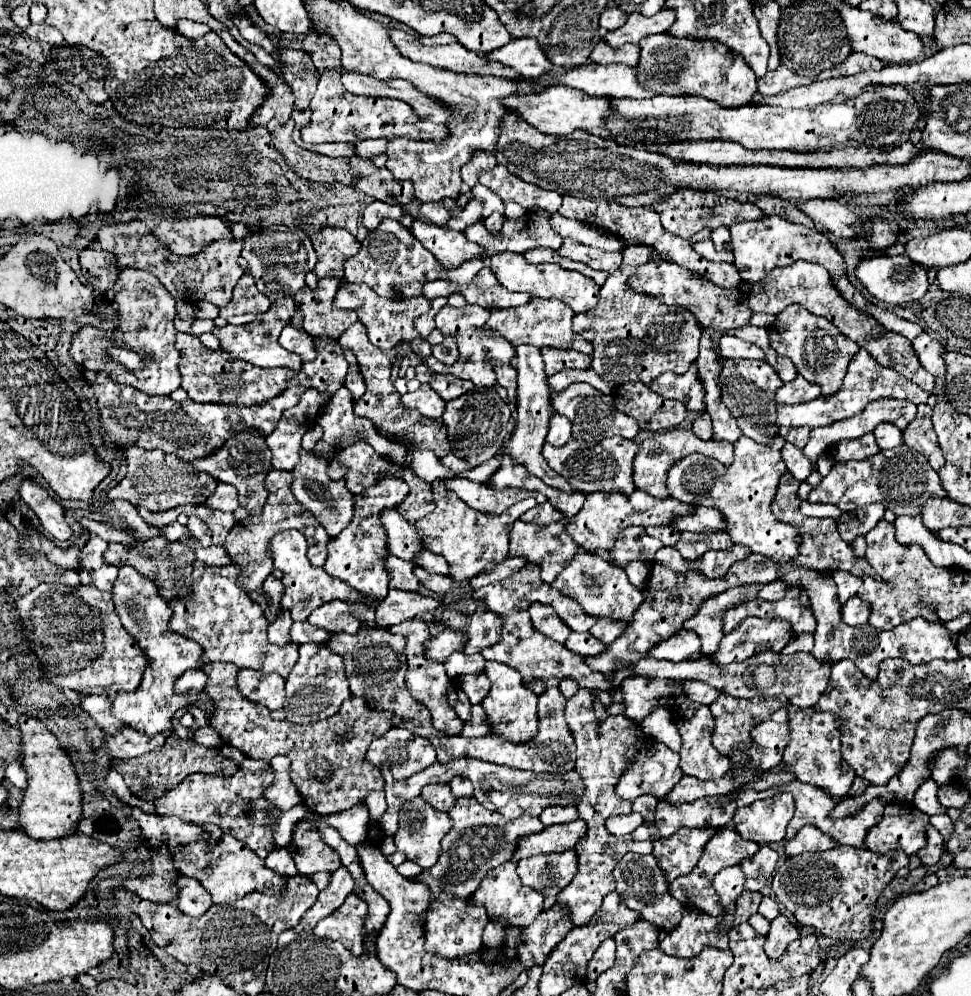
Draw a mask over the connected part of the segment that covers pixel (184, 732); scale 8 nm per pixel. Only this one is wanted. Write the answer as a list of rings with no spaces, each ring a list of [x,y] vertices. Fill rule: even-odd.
[[[173,717],[173,734],[167,738],[167,742],[159,748],[159,750],[153,750],[153,752],[147,752],[143,756],[137,756],[137,758],[131,758],[131,760],[117,760],[115,762],[115,770],[123,776],[123,780],[127,782],[129,790],[133,794],[147,794],[157,788],[171,788],[175,784],[179,784],[187,774],[193,774],[193,772],[205,772],[205,774],[215,774],[219,776],[231,776],[239,770],[237,764],[233,764],[231,760],[223,758],[219,748],[205,748],[205,746],[199,746],[195,744],[193,740],[188,739],[188,734],[191,731],[198,729],[200,726],[195,722],[191,727],[181,726],[179,719]],[[145,786],[149,786],[145,790]]]

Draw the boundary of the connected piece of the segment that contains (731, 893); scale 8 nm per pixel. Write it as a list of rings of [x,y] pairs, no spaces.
[[[737,866],[723,868],[713,878],[713,888],[719,896],[719,904],[723,906],[723,922],[719,924],[719,934],[727,934],[727,930],[733,926],[735,916],[735,900],[743,892],[745,874]]]

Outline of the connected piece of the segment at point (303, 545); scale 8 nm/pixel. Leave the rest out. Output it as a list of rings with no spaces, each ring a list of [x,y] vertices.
[[[283,530],[277,532],[271,540],[271,554],[273,554],[273,566],[279,568],[283,572],[283,584],[285,584],[285,594],[281,598],[281,608],[291,612],[293,620],[307,620],[307,616],[319,608],[321,604],[329,602],[329,600],[351,600],[351,602],[361,602],[363,596],[349,588],[343,580],[329,576],[323,568],[315,568],[309,564],[305,552],[307,552],[307,542],[305,536],[299,530]]]

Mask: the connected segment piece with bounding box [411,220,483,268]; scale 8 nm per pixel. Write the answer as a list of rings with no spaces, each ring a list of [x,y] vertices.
[[[413,220],[411,234],[427,248],[445,268],[455,268],[461,262],[483,256],[483,250],[469,242],[463,232],[453,232],[443,226],[435,226],[423,220]]]

